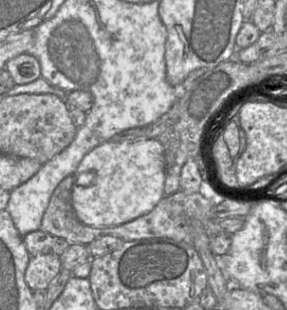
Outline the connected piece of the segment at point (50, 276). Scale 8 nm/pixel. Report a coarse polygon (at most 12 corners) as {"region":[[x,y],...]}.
{"region":[[51,251],[31,256],[25,281],[47,290],[61,270]]}

